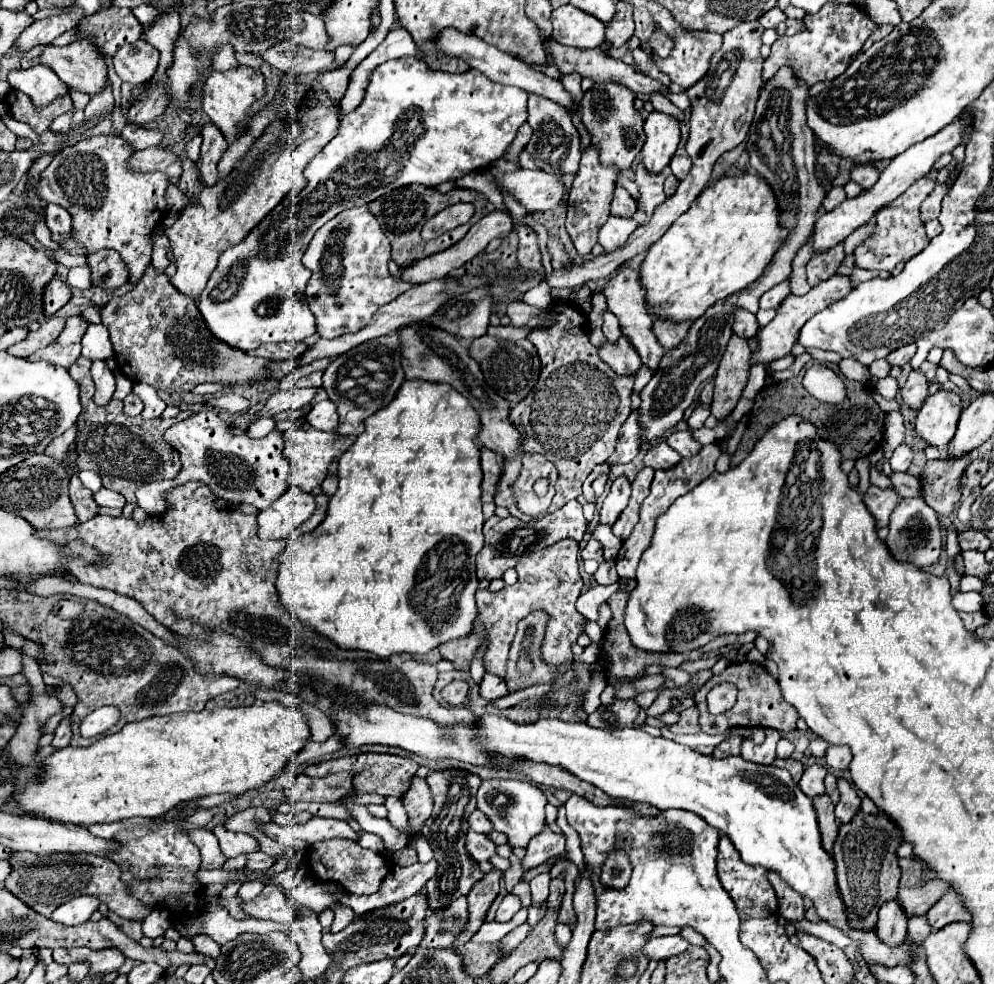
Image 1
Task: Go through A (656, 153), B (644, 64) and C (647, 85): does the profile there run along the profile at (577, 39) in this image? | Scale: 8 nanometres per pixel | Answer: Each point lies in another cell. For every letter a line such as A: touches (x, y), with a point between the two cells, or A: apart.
A: apart
B: apart
C: touches (571, 45)

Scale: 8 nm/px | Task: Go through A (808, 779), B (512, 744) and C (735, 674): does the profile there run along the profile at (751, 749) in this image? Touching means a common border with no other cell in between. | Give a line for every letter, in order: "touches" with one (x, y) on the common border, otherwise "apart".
A: apart
B: touches (755, 762)
C: touches (778, 731)

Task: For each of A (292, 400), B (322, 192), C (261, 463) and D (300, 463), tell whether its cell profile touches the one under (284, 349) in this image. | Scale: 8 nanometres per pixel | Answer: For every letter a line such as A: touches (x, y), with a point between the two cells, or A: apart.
A: apart
B: touches (279, 341)
C: apart
D: apart

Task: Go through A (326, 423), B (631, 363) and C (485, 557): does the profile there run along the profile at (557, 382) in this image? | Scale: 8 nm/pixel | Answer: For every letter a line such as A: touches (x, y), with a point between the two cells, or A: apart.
A: apart
B: touches (611, 366)
C: touches (565, 503)

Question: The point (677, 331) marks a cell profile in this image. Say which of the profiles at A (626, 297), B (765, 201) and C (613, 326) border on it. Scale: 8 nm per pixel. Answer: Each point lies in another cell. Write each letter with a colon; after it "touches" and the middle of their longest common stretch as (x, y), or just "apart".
A: touches (655, 335)
B: touches (672, 319)
C: apart

